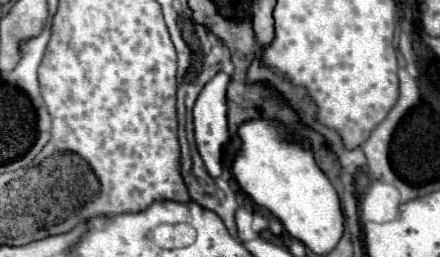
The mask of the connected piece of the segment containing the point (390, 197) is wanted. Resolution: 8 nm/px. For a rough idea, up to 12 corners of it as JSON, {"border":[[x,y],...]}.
{"border":[[373,181],[361,201],[361,221],[393,221],[401,193]]}

